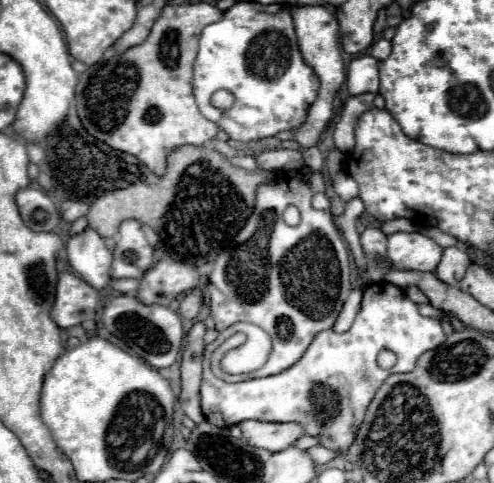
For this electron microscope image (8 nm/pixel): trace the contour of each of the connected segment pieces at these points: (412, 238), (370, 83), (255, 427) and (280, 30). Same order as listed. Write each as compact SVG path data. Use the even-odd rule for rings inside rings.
M392 233L386 259L398 271L436 271L444 249L422 233Z
M372 55L356 57L348 67L348 91L350 95L360 93L378 93L380 75L378 75L378 59Z
M242 421L238 425L250 445L268 451L282 451L290 447L300 435L302 425L298 423L262 423L262 421Z
M236 3L218 23L208 25L200 35L192 85L200 113L222 127L232 141L296 131L320 89L318 75L300 55L290 9L278 3ZM218 89L228 89L234 95L234 105L226 111L210 103Z

